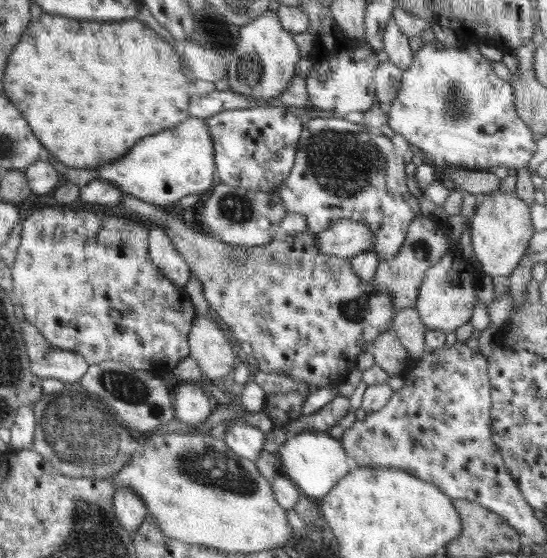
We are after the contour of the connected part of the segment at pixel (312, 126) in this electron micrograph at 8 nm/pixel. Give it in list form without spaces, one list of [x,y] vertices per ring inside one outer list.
[[[337,116],[311,118],[304,122],[291,172],[275,189],[287,213],[303,214],[312,233],[323,232],[341,219],[367,223],[373,231],[372,250],[382,259],[392,259],[404,246],[408,228],[419,215],[419,204],[407,190],[405,162],[397,156],[391,139],[385,138],[379,131],[369,136],[367,130],[368,127],[351,130],[351,122]]]

